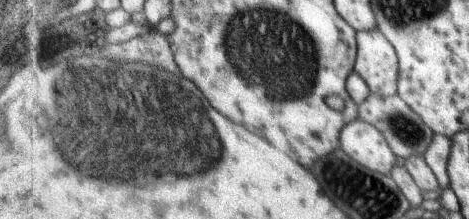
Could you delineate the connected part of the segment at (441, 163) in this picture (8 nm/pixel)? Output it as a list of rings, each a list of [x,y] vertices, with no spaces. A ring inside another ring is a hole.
[[[435,133],[431,141],[431,147],[425,152],[426,162],[432,167],[434,174],[438,177],[439,187],[436,192],[432,192],[432,196],[424,196],[424,198],[434,198],[438,201],[440,192],[444,188],[450,188],[451,178],[448,172],[448,163],[453,149],[453,139],[449,136]]]

